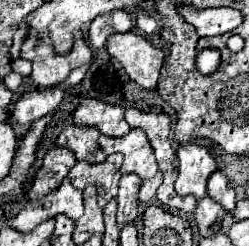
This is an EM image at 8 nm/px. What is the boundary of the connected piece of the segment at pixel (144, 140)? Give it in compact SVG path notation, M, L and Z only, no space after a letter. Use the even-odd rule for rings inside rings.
M132 129L124 137L108 137L100 135L98 139L104 153L122 153L122 173L136 173L142 179L150 179L158 171L158 163L154 159L154 151L150 147L150 141L142 129Z

